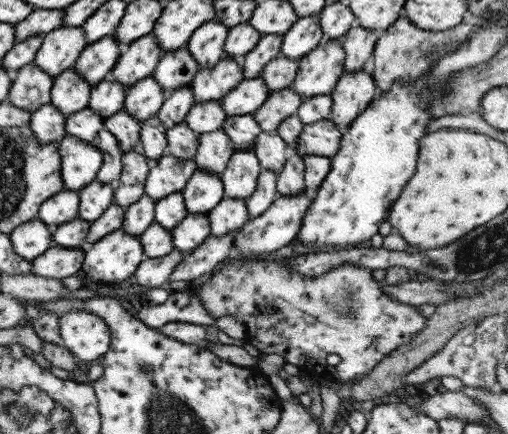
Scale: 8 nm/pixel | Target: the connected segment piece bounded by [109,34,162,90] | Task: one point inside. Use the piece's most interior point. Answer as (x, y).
(139, 60)

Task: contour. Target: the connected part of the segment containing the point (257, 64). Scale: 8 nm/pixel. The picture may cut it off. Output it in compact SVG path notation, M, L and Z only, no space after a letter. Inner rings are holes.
M261 35L255 46L240 58L243 78L259 77L263 66L280 55L281 41L281 35Z

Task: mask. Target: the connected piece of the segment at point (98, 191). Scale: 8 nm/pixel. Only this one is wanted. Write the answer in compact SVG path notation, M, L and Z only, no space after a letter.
M97 180L78 190L78 211L76 218L85 222L97 220L101 213L112 203L114 186Z

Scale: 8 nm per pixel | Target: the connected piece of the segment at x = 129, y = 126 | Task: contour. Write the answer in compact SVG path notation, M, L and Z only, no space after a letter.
M119 110L113 116L105 118L103 129L115 136L122 153L138 149L140 123L135 118L131 118L124 110Z

